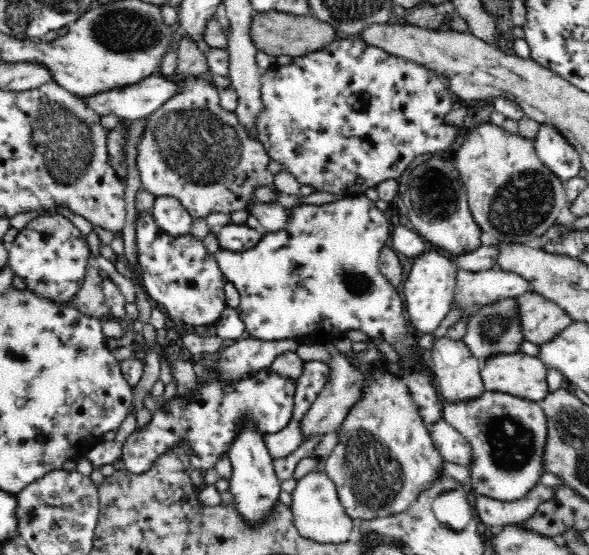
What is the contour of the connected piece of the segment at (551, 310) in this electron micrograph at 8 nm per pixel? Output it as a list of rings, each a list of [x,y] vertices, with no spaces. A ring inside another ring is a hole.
[[[533,290],[518,296],[516,303],[524,340],[536,345],[552,341],[573,321],[557,303]]]

